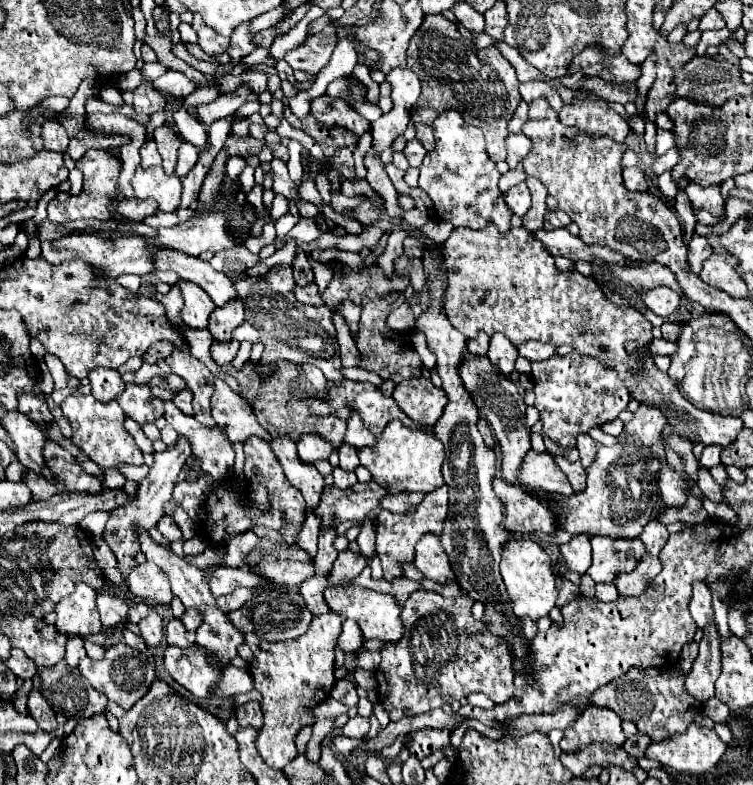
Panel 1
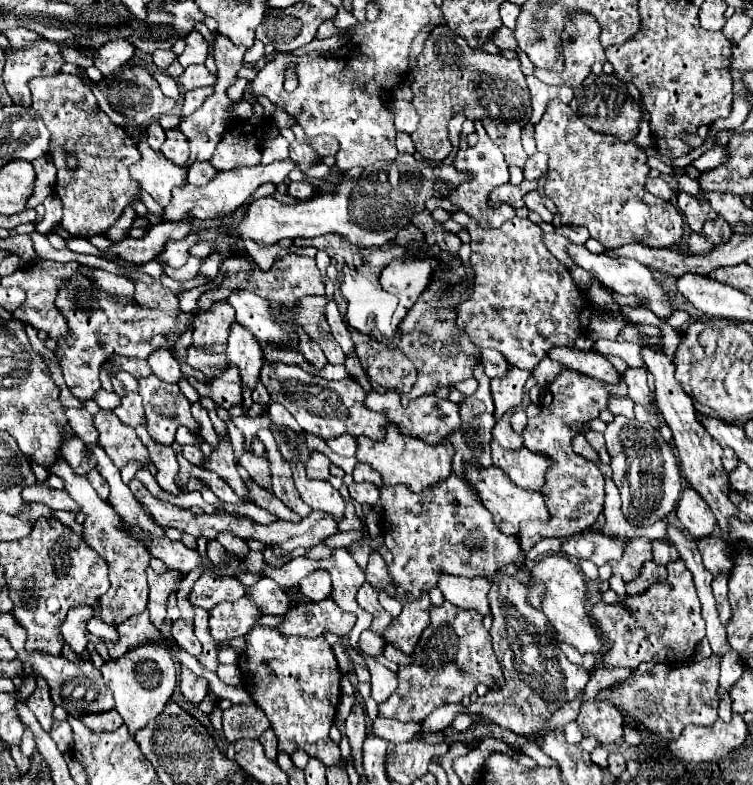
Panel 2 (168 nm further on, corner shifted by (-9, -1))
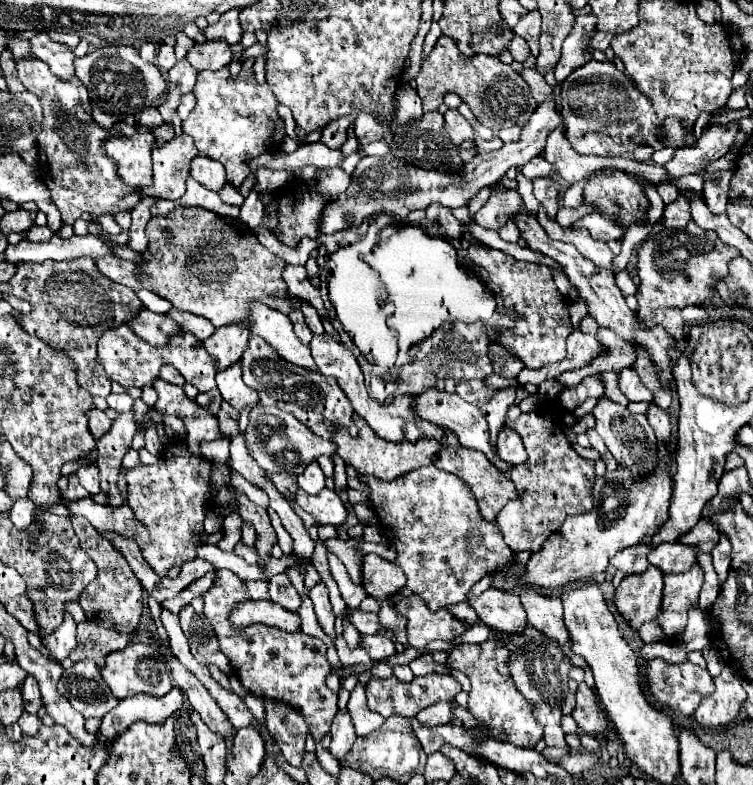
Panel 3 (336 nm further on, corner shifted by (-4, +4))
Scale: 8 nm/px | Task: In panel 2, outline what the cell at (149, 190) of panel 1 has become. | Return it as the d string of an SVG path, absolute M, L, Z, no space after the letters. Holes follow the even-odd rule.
M140 141L138 149L142 159L130 165L130 175L156 203L166 207L172 199L172 189L186 183L186 171L172 165L162 153L156 153L146 141Z

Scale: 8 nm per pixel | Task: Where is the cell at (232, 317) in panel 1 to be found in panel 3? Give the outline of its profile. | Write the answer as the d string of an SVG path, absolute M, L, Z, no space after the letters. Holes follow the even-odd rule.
M233 364L221 372L217 372L217 388L221 396L231 402L237 410L241 410L245 404L255 406L259 402L253 388L249 388L241 378L241 364Z

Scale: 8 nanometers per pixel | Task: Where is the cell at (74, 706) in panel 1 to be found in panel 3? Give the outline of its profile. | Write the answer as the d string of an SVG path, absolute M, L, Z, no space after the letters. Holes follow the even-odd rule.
M81 660L67 668L59 680L59 692L85 718L103 718L117 706L115 696L103 684L93 660Z

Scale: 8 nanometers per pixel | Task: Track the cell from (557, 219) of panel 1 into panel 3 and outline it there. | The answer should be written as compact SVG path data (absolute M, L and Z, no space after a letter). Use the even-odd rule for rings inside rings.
M597 212L593 214L587 214L585 218L577 220L575 224L571 224L573 230L577 228L587 228L589 234L595 238L595 240L601 240L601 242L609 242L609 240L619 240L623 236L623 228L619 228L619 224L615 224L615 220L607 220L603 216L597 216Z

